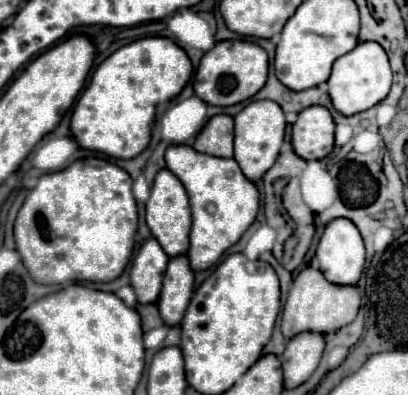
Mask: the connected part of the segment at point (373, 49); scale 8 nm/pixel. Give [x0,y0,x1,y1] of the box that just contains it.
[328,42,392,116]

